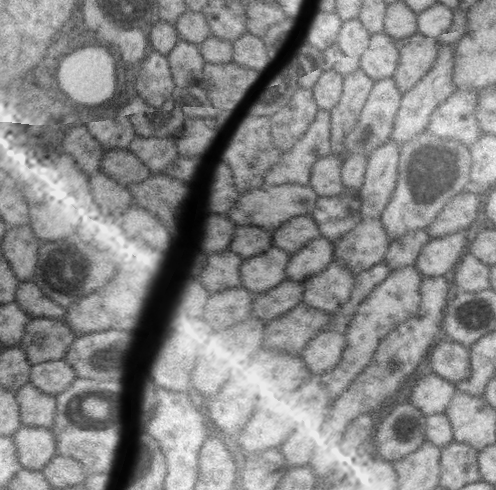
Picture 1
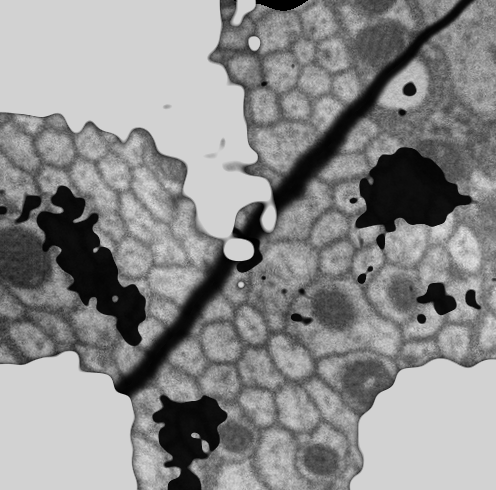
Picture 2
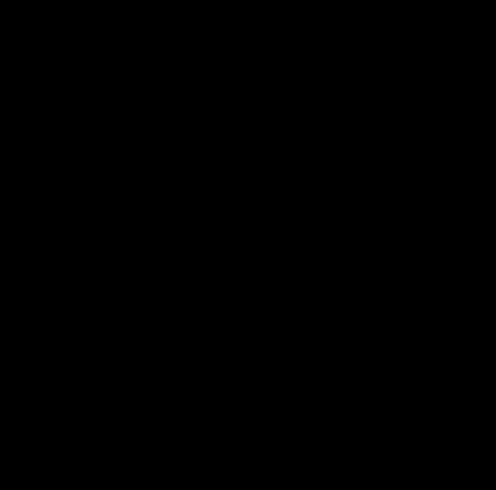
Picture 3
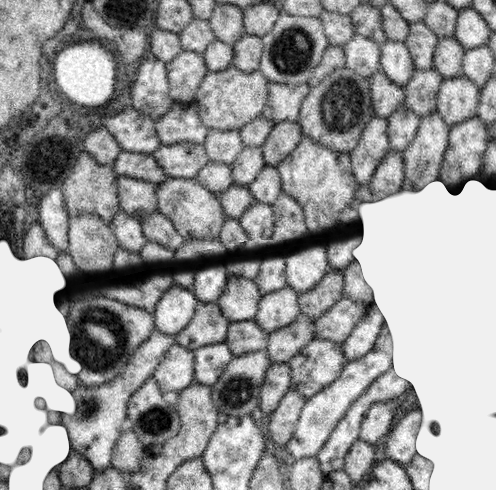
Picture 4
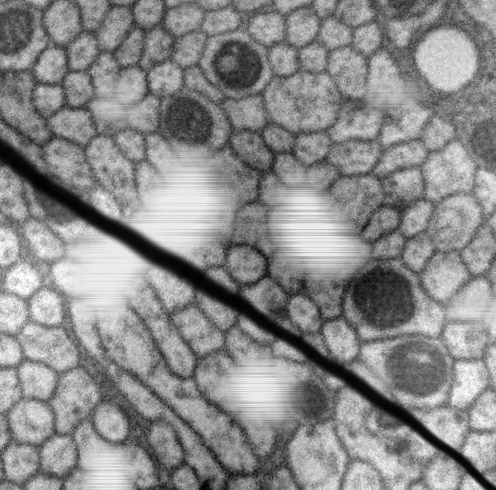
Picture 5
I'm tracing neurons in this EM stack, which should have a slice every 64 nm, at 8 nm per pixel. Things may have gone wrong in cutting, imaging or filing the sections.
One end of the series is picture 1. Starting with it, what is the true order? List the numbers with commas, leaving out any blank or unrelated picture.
1, 2, 4, 5

